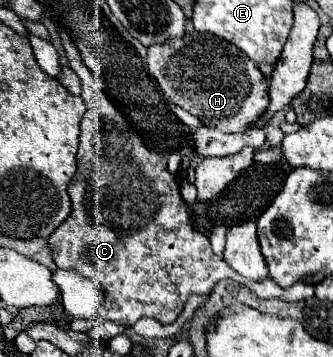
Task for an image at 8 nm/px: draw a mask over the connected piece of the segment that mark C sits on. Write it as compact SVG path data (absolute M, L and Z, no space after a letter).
M58 26L58 32L68 64L80 78L80 96L86 104L86 114L80 124L78 172L68 184L72 212L48 236L48 246L58 268L74 270L100 284L104 304L100 306L98 318L118 324L154 318L166 326L180 316L190 294L210 294L220 280L240 282L260 298L312 298L312 284L300 282L290 288L280 288L272 278L252 282L228 268L212 252L210 240L194 230L190 222L188 206L180 196L176 178L168 172L166 156L146 148L142 138L108 100L100 82L88 72L66 30Z

